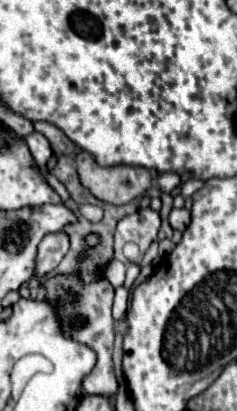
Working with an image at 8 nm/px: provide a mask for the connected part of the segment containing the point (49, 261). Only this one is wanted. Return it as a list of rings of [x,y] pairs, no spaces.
[[[54,232],[44,236],[44,240],[40,242],[38,248],[38,258],[36,258],[36,276],[46,276],[48,272],[52,272],[60,260],[66,256],[70,246],[68,234],[66,232]]]

